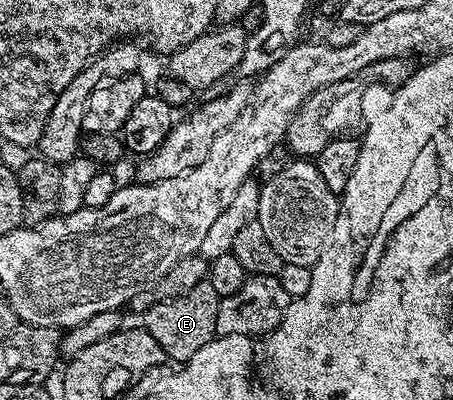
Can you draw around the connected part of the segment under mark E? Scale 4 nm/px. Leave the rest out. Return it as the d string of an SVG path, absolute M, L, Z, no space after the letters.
M206 281L193 285L189 293L172 299L162 299L142 312L142 326L161 345L164 356L168 360L186 361L194 357L204 345L210 343L217 335L217 313L221 296L213 285Z

